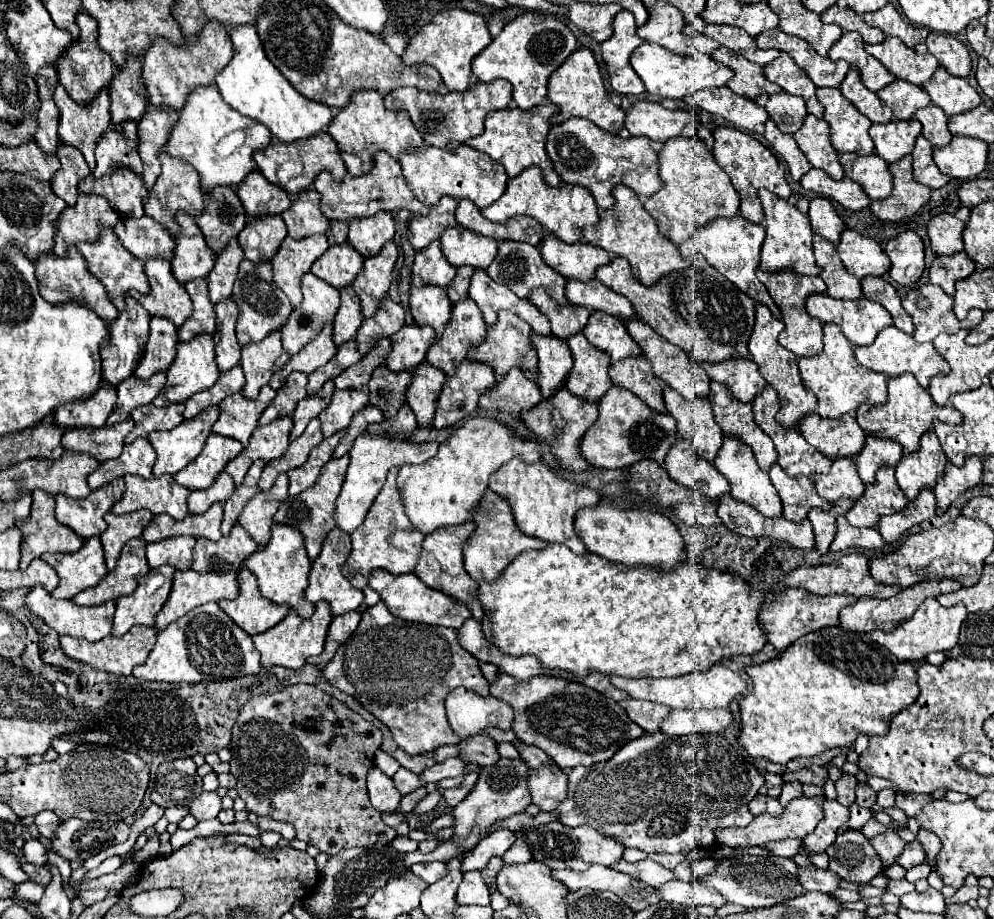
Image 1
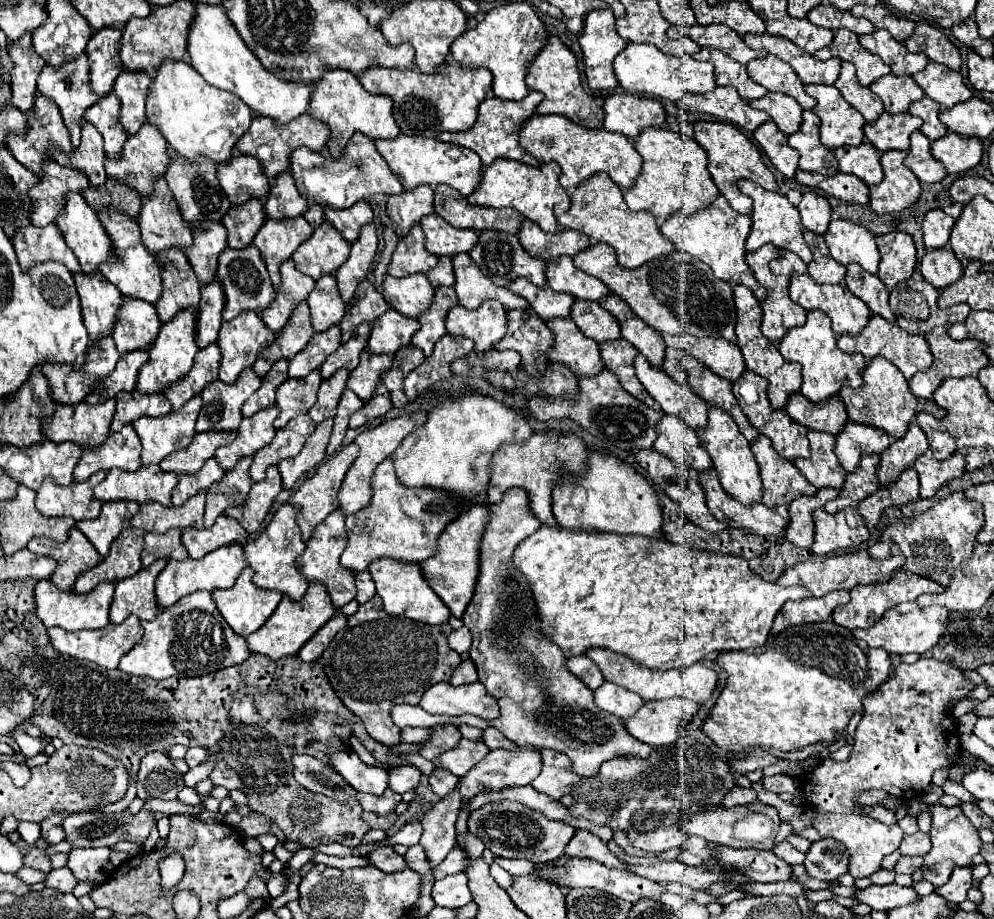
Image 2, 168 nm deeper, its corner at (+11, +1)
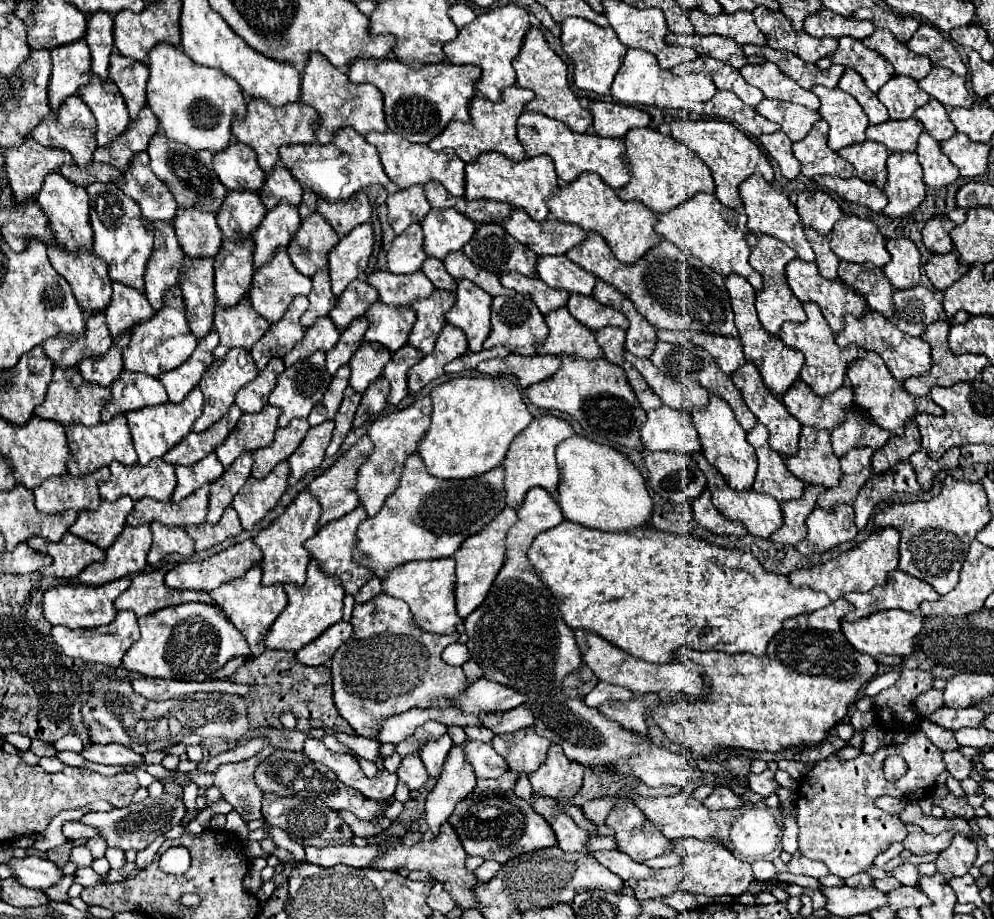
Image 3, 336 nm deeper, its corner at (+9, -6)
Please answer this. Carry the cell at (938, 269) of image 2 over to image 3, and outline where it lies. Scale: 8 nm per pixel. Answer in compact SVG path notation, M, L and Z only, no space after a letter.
M952 250L948 254L934 254L928 260L928 278L934 284L934 288L938 290L946 290L948 286L954 284L954 280L958 280L964 272L968 272L970 266L960 264L958 260L958 252Z

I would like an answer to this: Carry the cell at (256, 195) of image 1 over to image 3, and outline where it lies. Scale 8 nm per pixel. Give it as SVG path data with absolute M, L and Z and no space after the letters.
M242 142L214 154L214 170L228 190L260 190L266 174L258 166L256 152Z

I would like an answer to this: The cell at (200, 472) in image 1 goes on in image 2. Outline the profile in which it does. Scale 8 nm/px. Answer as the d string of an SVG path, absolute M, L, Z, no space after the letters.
M196 433L194 441L188 445L188 449L182 449L178 453L172 453L162 461L160 469L172 471L176 475L194 475L200 471L200 467L214 457L214 451L222 445L230 445L236 439L236 433Z

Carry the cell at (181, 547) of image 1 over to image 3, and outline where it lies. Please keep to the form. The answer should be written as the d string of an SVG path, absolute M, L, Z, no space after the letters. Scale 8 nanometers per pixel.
M156 520L150 526L154 532L154 540L148 552L148 564L156 564L158 560L162 560L166 554L172 554L172 552L178 552L184 556L190 556L194 552L194 540L186 534L182 526L164 526Z

